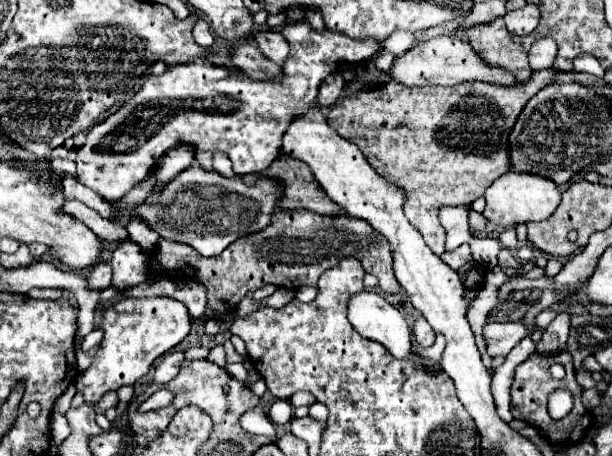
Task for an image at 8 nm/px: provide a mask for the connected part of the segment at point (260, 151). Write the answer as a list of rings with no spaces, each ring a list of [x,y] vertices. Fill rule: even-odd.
[[[306,21],[286,25],[282,29],[282,35],[290,43],[290,55],[282,65],[284,77],[278,81],[254,81],[248,77],[240,77],[224,65],[214,63],[186,63],[176,65],[174,69],[166,69],[162,75],[150,75],[142,89],[130,101],[126,101],[114,115],[88,131],[86,143],[82,145],[76,161],[78,183],[90,187],[104,199],[120,199],[150,175],[160,155],[178,145],[190,145],[194,151],[226,153],[234,165],[234,173],[238,175],[264,171],[276,159],[282,145],[282,133],[286,131],[292,117],[306,113],[314,105],[322,79],[332,74],[340,61],[364,63],[382,47],[382,43],[378,41],[358,41],[350,39],[344,33],[318,33]]]

